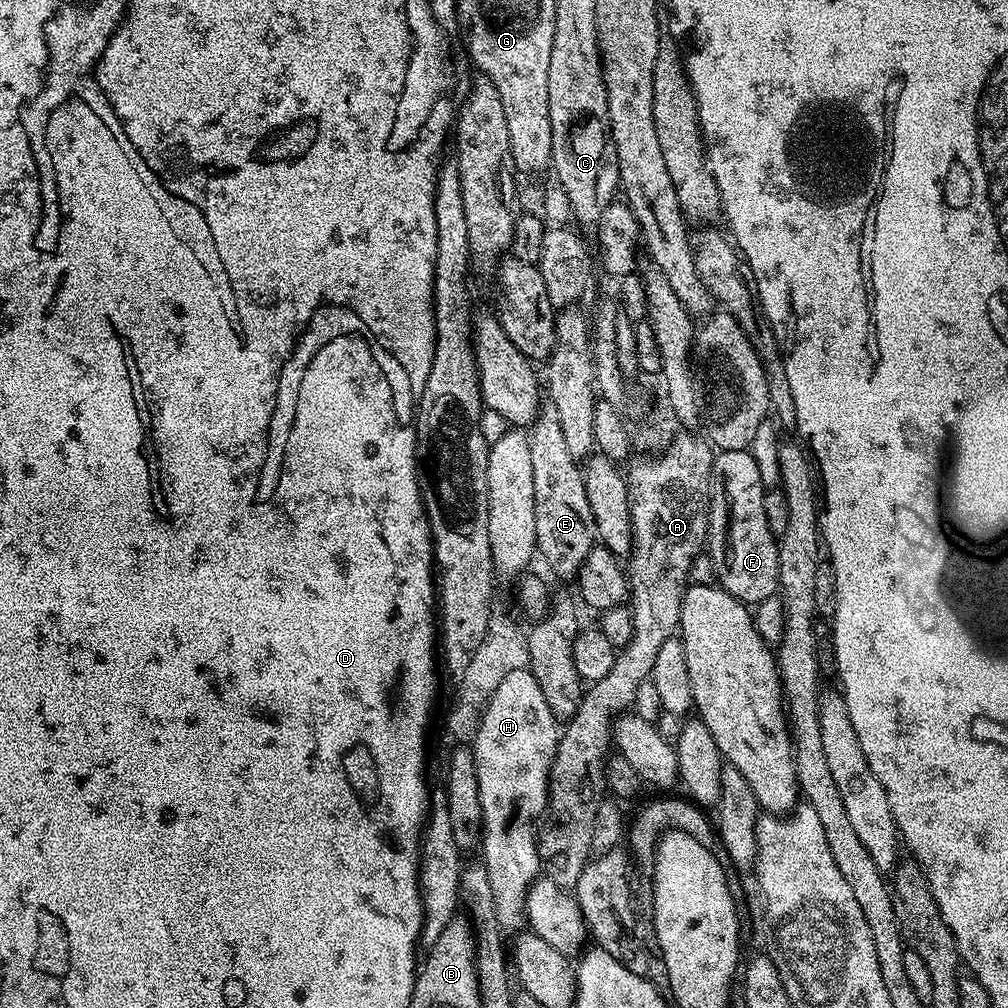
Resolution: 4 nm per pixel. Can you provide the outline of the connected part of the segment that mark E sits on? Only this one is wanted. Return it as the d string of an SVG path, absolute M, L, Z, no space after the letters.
M550 406L541 407L540 415L530 426L530 462L534 466L534 526L539 555L544 555L544 560L552 567L554 575L575 577L584 565L586 554L590 554L594 547L592 511L586 498L584 478L578 467L577 457L570 454L562 439L562 426L558 426L558 410Z

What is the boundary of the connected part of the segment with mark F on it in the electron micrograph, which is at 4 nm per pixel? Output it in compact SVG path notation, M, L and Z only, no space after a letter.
M748 448L717 451L714 472L724 487L724 500L728 503L728 573L722 587L735 600L745 606L760 604L777 595L778 540L770 530L766 518L764 493L765 477L760 475L758 462Z

